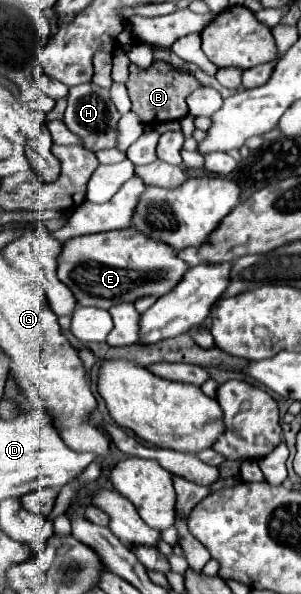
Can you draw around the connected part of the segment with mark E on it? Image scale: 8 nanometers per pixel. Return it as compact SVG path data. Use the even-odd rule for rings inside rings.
M133 228L69 238L63 244L57 262L57 276L75 294L77 304L105 310L115 304L135 302L149 294L159 298L173 290L181 276L189 270L189 266L175 256L173 248L153 242Z

